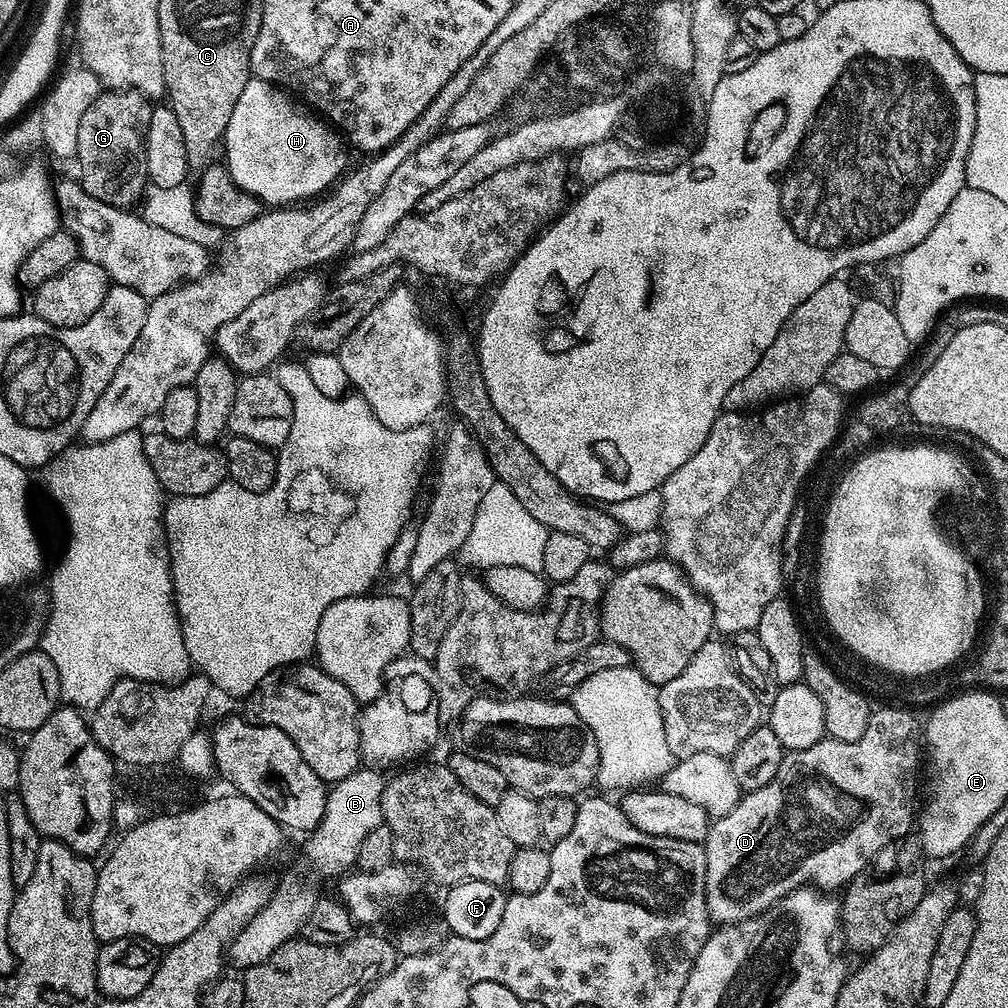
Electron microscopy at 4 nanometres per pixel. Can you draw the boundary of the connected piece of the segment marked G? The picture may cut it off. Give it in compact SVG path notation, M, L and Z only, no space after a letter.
M104 90L90 103L78 123L77 152L75 163L80 163L78 183L94 198L112 204L115 208L131 209L132 203L145 194L146 173L144 170L144 131L148 129L153 105L149 97L131 90Z

